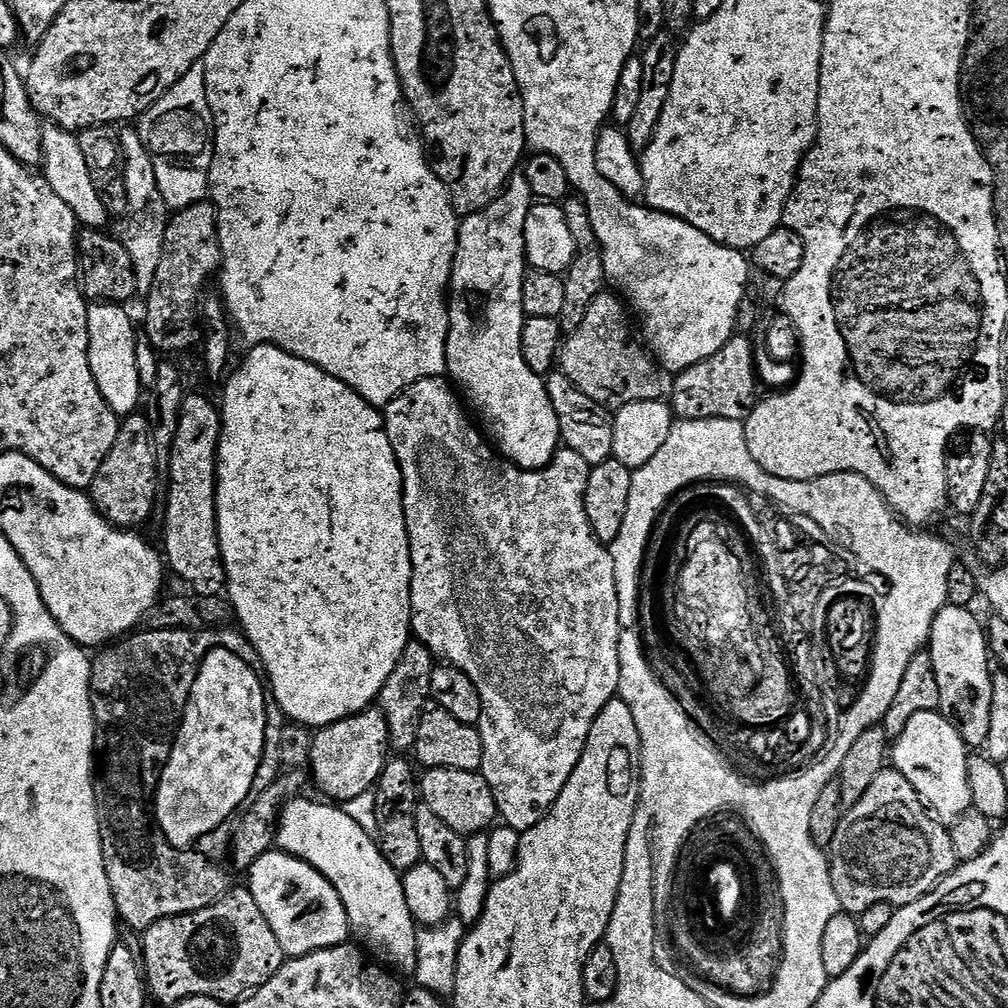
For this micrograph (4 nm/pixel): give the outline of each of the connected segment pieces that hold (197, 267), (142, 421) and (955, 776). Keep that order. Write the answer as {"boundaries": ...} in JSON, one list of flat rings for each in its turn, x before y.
{"boundaries":[[[201,202,189,208,179,209,169,219,166,226,166,242,164,243,164,261,161,262,156,275,154,287,147,293,148,313,144,316,144,328,146,339,157,350,157,353,184,352,201,343,202,328,196,325,196,311,201,311,200,295,204,287,212,280,212,275,221,271,224,262,224,254,220,245,220,215,216,213,216,207,210,202]],[[140,412,132,413,121,421,120,433,110,446,110,454,106,454,106,462,102,462,102,470,98,470,98,478,94,478,90,495,92,505,98,509,116,528,125,530,139,529,139,524,144,524,152,516,152,511,156,508,156,495,161,495,162,484,160,488,160,476,162,480,162,466,160,470,160,448,158,437,155,433,155,427,148,419,141,415]],[[939,710,914,714,914,718,910,718,906,730,890,748,891,767,904,775,906,782,910,782,910,786,914,786,914,790,920,795,920,799,924,801,932,815,945,826,955,824,958,818,965,816,972,808,972,791,968,777,969,759,968,745,964,743,958,730]]]}

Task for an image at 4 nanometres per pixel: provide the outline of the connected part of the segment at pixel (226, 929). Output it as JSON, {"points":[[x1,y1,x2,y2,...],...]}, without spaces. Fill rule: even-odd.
{"points":[[240,886,240,888,233,887,217,904,212,904,209,908,203,908,197,912,182,914,181,916,171,916,170,918,153,920,145,928,148,929,144,932,142,967,146,973,148,990,155,999,157,996,162,1003,168,1004,168,1006,175,1006,179,1000,185,1000,191,996,214,998,218,1002,222,1002,225,1006,235,1005,237,1002,243,1000,245,996,258,991,266,982,270,982,270,978,274,978,274,974,278,974,278,970,283,966,286,959,282,946,278,942,278,934,274,934,274,930,270,930,270,922,266,922,266,914,262,914,262,910,258,910,258,902,254,902,254,894,244,886]]}

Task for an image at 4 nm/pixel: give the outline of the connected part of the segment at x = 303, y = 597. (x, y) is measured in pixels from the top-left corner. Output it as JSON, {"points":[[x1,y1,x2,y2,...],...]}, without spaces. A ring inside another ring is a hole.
{"points":[[253,344,247,351,244,365,237,372,235,369,222,384,224,425,220,452,216,455,216,521,220,556,228,575,226,596,235,619,240,619,239,627,264,664,271,699,291,723,319,730,364,712,379,701,380,691,390,674,394,674,394,666,398,666,413,635,412,559,404,517,404,483,394,446,390,446,388,431,384,429,381,409,367,404,353,388,326,374,326,370,282,350,277,344]]}

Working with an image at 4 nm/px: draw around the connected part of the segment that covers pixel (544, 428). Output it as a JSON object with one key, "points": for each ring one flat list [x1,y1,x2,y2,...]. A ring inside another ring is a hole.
{"points":[[517,170,508,179,502,195,490,202,486,210,461,219,452,267,448,305,450,330,446,346,447,375,451,383,459,389,470,408,472,403,471,411,477,417,484,416,488,423,487,435,494,441,499,455,527,472,537,472,539,468,544,468,554,459,562,444,558,414,554,414,545,377,534,374,534,370,526,366,526,358,522,358,522,326,526,319,522,306,522,282,528,259,524,231,526,214,530,214,533,203,530,182,526,182,523,171]]}

